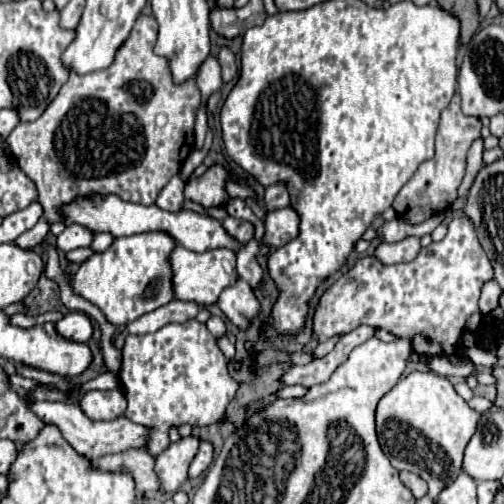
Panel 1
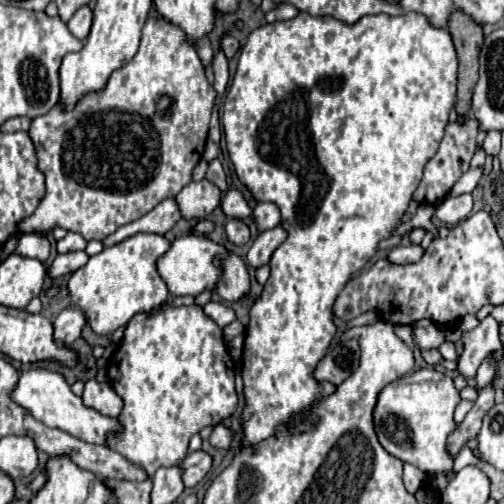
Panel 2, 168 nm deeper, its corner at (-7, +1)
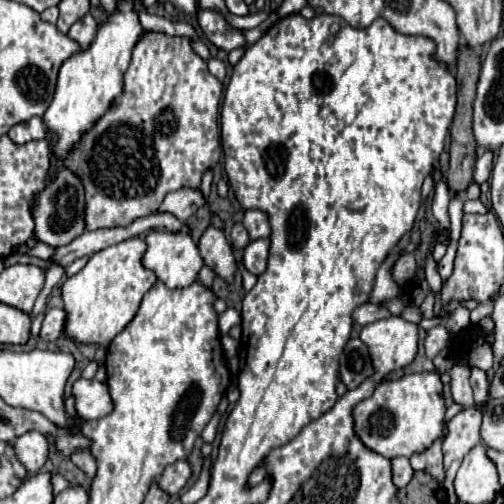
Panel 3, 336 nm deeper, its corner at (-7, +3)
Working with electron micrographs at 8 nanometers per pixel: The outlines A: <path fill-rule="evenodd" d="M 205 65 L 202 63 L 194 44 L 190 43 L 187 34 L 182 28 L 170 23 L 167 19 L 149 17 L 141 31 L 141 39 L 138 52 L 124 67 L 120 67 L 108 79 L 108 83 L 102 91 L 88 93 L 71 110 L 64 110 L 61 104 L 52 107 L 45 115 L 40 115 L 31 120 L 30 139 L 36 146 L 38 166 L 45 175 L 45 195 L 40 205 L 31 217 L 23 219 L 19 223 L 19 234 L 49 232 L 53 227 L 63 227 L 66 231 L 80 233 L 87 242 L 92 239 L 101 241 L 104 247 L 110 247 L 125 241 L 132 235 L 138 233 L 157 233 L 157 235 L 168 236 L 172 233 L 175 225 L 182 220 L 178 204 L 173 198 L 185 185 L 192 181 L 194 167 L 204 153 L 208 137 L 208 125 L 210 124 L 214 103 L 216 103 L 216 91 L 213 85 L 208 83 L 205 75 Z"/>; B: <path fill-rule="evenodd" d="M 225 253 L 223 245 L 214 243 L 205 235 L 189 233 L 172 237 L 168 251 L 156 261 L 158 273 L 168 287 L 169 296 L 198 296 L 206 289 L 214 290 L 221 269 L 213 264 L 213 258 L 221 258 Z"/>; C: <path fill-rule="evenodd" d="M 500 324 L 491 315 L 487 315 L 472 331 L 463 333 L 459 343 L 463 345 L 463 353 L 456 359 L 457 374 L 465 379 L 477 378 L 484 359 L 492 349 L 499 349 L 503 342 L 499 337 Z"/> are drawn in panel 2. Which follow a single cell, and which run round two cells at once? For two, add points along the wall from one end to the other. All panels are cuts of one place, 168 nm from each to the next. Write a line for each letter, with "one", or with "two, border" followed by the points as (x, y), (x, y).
A: two, border (172, 198), (164, 198), (143, 215), (122, 224), (101, 241)
B: one
C: one

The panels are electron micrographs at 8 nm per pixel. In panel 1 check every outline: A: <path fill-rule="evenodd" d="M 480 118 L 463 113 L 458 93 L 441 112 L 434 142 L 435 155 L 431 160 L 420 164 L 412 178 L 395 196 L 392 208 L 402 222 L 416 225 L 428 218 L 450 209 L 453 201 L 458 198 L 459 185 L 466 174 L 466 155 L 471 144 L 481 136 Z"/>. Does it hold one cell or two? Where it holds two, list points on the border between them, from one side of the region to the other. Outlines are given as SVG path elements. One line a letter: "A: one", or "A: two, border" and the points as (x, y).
A: one

